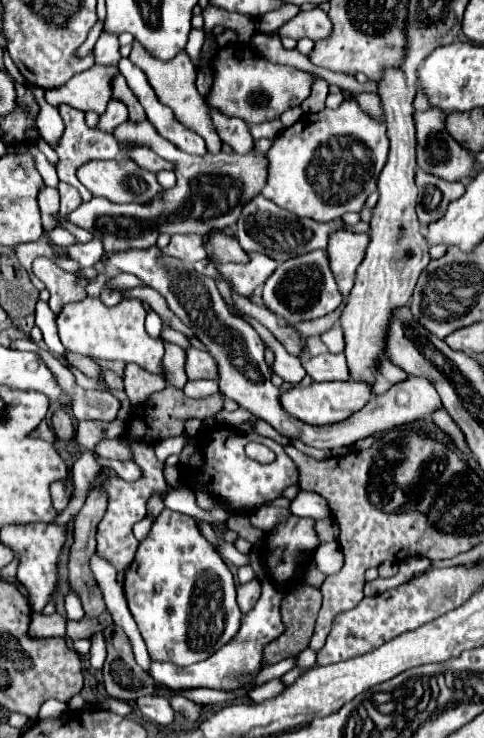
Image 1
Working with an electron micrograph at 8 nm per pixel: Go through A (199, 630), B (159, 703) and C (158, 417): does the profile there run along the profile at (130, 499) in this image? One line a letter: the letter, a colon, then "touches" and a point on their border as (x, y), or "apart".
A: touches (134, 556)
B: apart
C: touches (132, 449)

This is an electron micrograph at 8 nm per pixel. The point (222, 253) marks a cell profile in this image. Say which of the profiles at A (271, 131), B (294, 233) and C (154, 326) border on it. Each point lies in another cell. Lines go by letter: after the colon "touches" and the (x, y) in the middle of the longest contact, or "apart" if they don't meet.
A: apart
B: touches (239, 243)
C: apart

